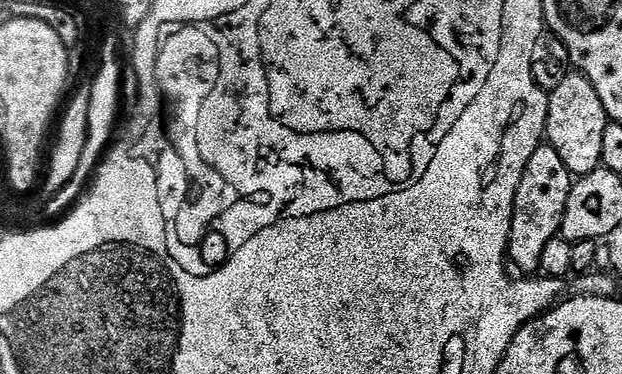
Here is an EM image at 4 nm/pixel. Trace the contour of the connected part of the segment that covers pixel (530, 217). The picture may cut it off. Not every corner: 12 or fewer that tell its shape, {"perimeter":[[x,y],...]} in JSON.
{"perimeter":[[550,144],[529,156],[507,257],[523,276],[563,229],[573,176]]}

